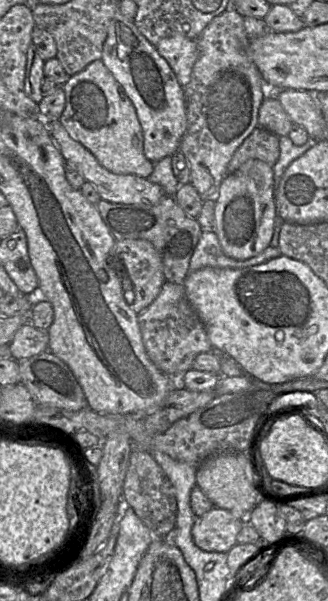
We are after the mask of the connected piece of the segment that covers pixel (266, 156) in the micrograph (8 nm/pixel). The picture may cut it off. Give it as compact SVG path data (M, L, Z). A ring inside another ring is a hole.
M257 126L234 153L228 164L226 175L234 173L251 159L263 161L273 167L279 155L279 136Z

